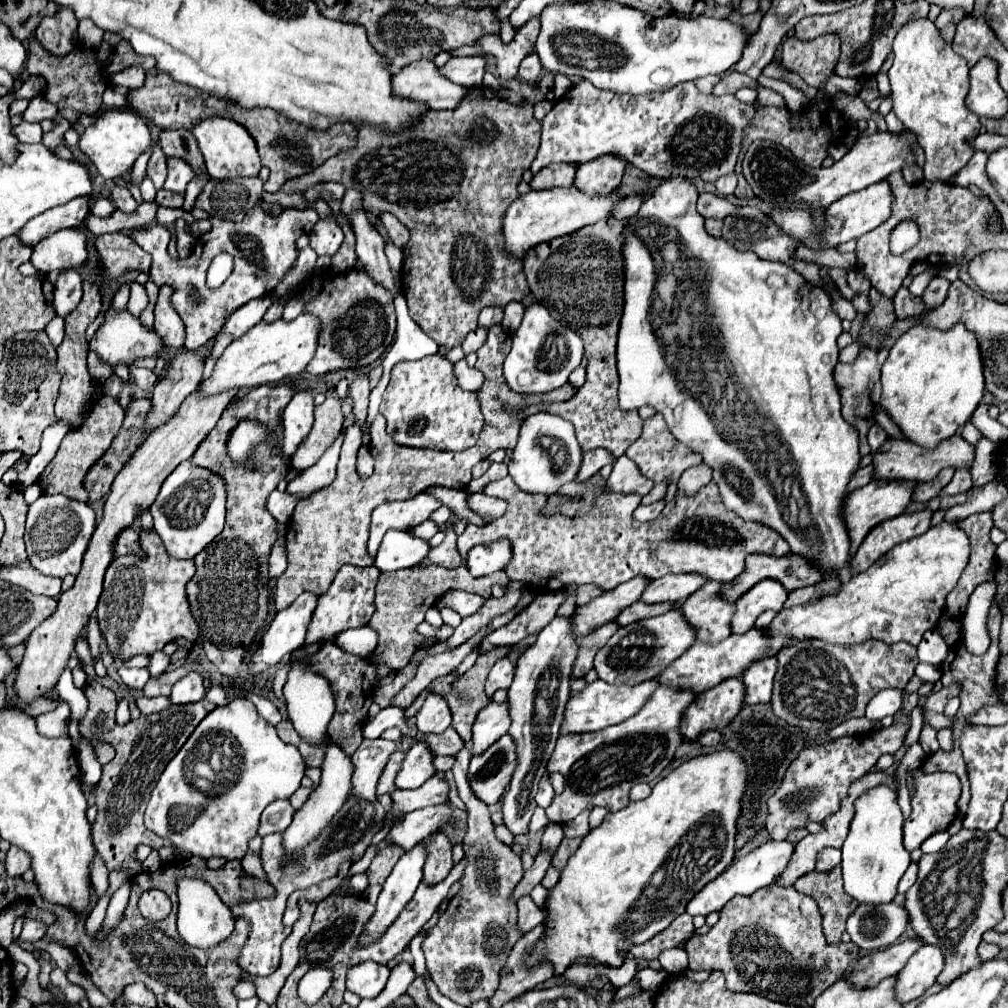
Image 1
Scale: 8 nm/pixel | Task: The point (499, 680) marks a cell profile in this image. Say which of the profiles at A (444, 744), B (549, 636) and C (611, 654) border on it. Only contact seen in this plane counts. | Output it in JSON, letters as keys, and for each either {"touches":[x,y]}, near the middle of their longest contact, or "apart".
{"A":"apart","B":{"touches":[514,675]},"C":"apart"}

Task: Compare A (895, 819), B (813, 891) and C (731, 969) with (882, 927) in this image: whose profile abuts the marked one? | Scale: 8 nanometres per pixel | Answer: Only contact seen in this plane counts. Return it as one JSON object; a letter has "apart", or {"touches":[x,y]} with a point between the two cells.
{"A":{"touches":[876,905]},"B":{"touches":[849,916]},"C":{"touches":[857,945]}}

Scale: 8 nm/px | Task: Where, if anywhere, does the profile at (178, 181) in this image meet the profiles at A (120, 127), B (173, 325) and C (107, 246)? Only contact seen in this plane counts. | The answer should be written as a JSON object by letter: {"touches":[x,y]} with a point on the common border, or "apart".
{"A":"apart","B":"apart","C":"apart"}

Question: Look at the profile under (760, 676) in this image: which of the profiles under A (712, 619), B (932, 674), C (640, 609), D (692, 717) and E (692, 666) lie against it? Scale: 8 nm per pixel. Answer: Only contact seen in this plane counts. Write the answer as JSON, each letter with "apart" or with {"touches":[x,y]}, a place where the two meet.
{"A":"apart","B":"apart","C":"apart","D":{"touches":[745,689]},"E":{"touches":[752,663]}}

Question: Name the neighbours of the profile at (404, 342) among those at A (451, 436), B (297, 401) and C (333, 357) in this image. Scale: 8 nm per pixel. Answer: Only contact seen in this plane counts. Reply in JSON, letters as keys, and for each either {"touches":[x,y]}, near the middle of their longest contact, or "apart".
{"A":{"touches":[411,360]},"B":"apart","C":{"touches":[395,315]}}

